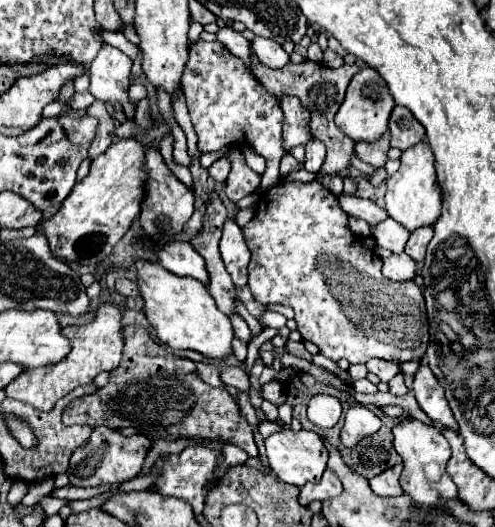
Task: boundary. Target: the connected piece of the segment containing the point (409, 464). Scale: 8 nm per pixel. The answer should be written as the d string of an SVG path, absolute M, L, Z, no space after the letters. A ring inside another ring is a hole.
M403 416L399 420L399 424L393 428L393 446L397 450L397 454L403 458L403 471L400 477L400 484L405 490L407 496L411 496L415 502L431 506L431 504L447 504L455 498L455 484L451 482L451 478L445 472L445 464L451 458L451 450L449 450L449 442L445 440L445 436L441 434L441 430L437 430L431 424L423 424L411 416ZM429 462L435 462L439 466L439 480L429 480L425 474L425 466Z

